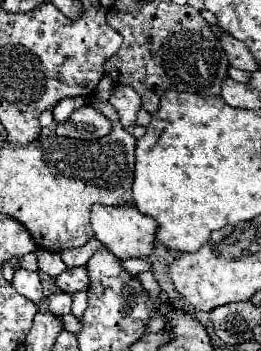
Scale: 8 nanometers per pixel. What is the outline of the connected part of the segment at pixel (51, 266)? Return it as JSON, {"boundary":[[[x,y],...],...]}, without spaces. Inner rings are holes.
{"boundary":[[[37,248],[35,256],[37,256],[39,270],[45,272],[47,276],[51,276],[51,278],[59,276],[65,270],[65,264],[63,264],[63,260],[61,260],[61,256],[57,252],[51,252],[51,250],[45,250],[45,248]]]}

